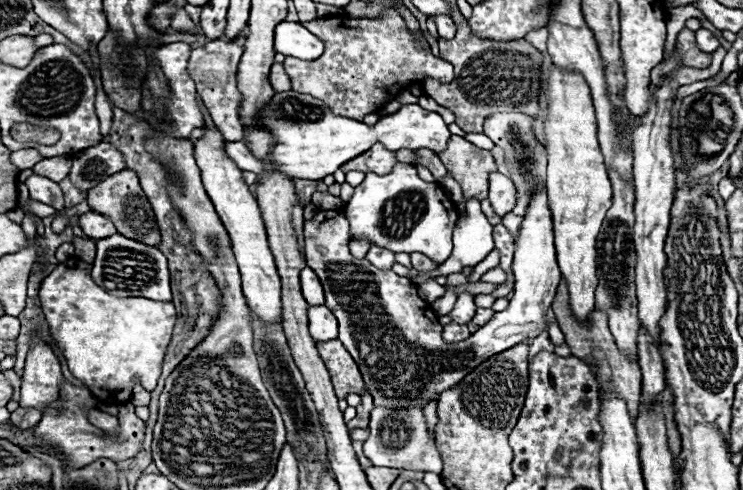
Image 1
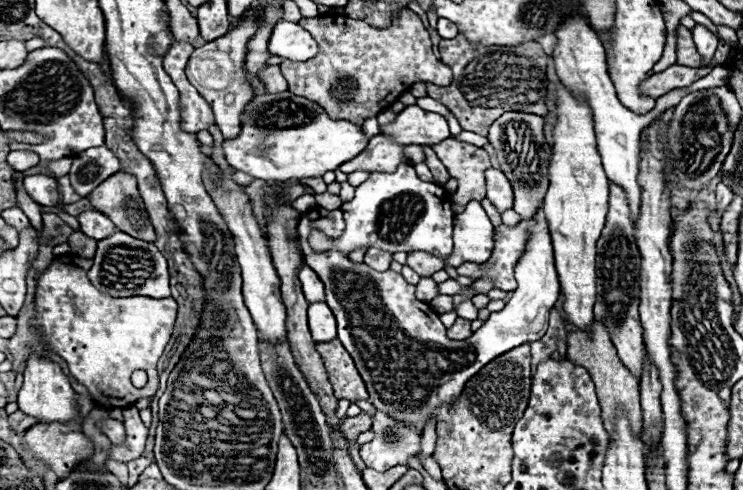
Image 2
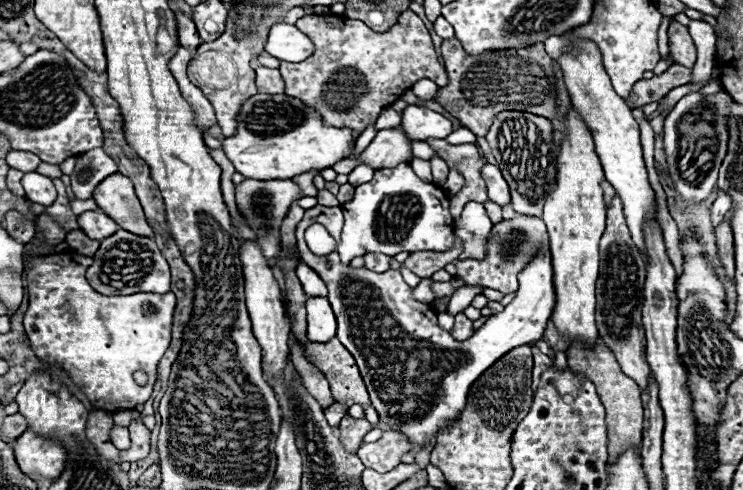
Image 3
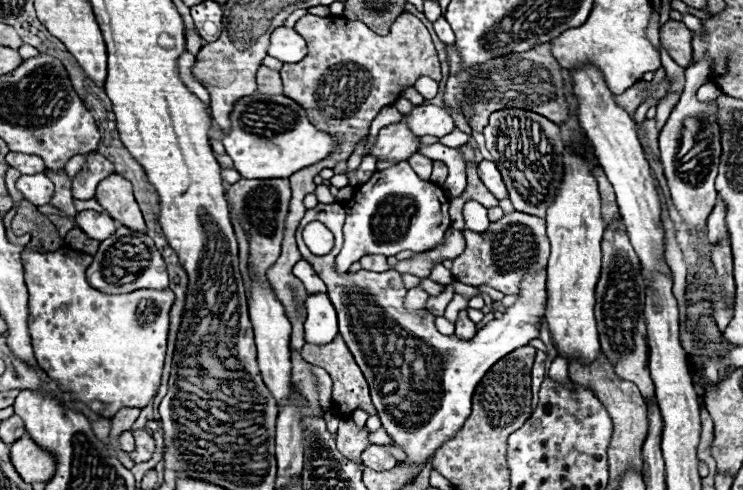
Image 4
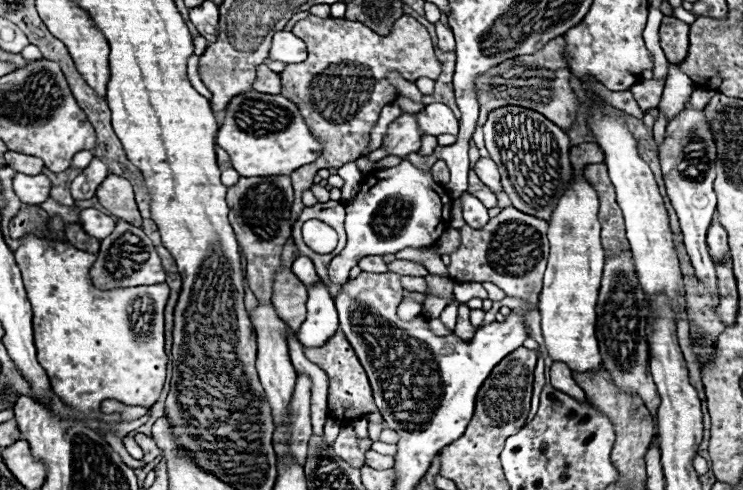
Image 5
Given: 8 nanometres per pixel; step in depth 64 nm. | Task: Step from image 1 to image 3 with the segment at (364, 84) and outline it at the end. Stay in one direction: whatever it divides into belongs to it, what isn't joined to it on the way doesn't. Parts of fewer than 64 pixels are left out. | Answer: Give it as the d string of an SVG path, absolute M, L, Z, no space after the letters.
M412 10L402 12L398 16L398 22L388 32L382 32L382 34L370 30L360 20L350 20L344 16L332 16L332 14L330 16L310 14L310 16L300 18L296 26L298 30L306 32L306 36L312 40L314 54L298 64L292 64L292 62L280 64L280 72L286 84L284 92L290 94L292 98L306 102L306 106L314 106L314 110L322 114L322 120L328 126L348 126L354 138L358 138L368 124L374 124L378 114L384 108L388 108L392 102L396 102L408 88L412 88L414 82L422 78L430 78L438 86L448 84L448 74L444 66L438 62L438 56L432 46L432 38L424 22Z

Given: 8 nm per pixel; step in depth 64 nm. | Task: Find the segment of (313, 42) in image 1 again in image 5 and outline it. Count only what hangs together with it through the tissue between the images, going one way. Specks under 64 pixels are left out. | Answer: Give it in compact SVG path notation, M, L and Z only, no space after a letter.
M282 30L282 32L276 32L272 38L268 58L284 62L284 64L298 64L306 58L306 46L292 32Z

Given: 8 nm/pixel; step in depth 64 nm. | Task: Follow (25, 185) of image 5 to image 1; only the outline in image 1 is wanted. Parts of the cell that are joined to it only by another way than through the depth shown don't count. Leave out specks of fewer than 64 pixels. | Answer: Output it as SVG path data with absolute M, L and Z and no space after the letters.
M32 174L26 182L24 182L30 190L30 200L54 206L56 210L64 208L64 200L62 200L62 190L58 186L58 182L46 178L46 176L38 176Z

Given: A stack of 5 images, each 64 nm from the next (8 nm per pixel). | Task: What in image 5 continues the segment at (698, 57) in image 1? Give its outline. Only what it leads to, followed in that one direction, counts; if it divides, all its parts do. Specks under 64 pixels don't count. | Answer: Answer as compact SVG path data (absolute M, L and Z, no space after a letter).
M672 16L662 18L662 24L658 28L660 46L672 64L680 64L682 58L686 58L688 32L690 32L690 26L686 26L686 22L678 22L678 18L672 18Z

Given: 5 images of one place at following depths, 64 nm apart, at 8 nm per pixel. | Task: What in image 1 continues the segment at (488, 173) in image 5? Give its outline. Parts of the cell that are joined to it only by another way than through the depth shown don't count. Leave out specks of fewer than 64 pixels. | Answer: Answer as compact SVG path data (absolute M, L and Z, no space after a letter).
M500 172L490 174L490 188L488 188L488 200L498 216L504 216L512 212L516 206L516 186L512 180Z

